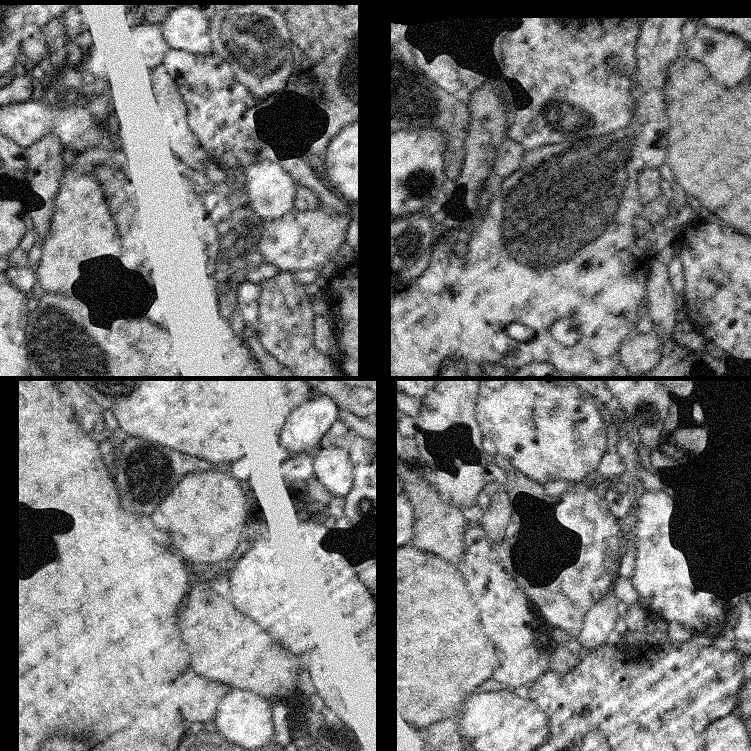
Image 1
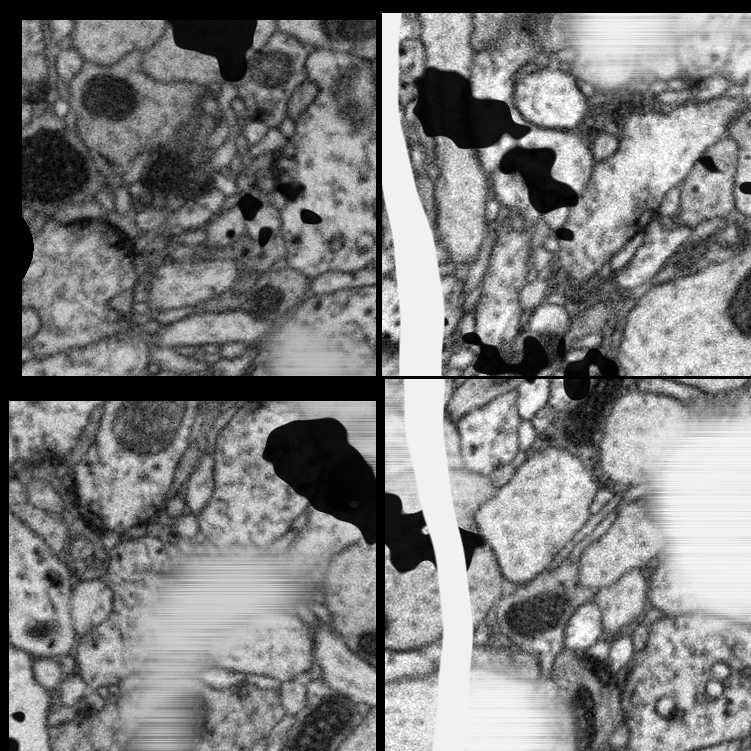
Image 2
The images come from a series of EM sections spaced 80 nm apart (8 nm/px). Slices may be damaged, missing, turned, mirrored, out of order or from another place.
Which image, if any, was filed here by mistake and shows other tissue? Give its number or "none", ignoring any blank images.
none

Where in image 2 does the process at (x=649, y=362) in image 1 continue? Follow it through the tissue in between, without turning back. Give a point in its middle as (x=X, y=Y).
(x=262, y=221)

